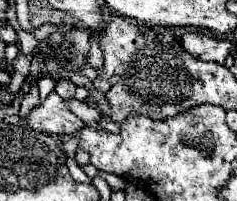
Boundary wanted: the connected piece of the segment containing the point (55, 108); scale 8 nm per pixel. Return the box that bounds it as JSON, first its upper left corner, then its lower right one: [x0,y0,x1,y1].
[19,91,83,135]

